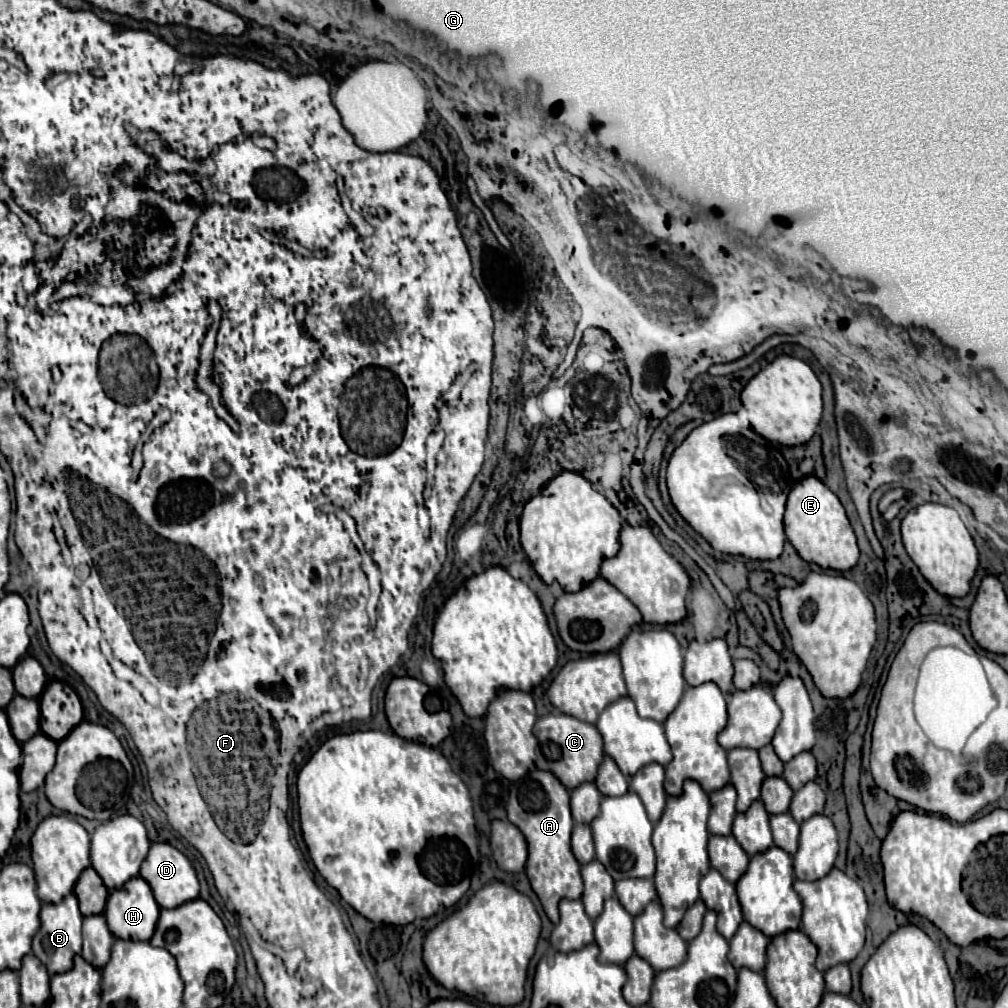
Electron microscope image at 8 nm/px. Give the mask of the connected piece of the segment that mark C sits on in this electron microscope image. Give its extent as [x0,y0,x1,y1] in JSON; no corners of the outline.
[532,714,604,790]

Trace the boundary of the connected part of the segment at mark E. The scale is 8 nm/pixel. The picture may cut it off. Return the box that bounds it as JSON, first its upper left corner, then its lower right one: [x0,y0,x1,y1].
[784,476,858,572]

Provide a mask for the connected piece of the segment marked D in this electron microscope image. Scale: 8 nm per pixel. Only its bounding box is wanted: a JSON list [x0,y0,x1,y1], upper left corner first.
[140,842,200,908]

